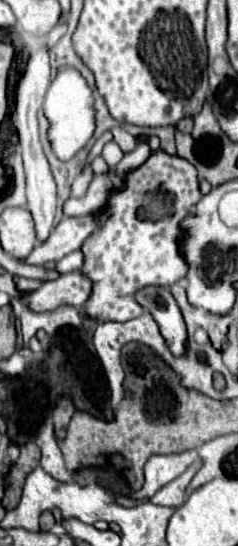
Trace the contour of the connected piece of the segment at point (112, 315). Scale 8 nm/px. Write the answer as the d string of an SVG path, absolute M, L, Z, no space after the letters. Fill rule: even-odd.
M157 151L141 167L131 171L125 183L127 185L123 191L113 191L109 195L107 203L111 211L109 215L103 215L103 227L97 233L93 233L81 247L85 255L83 273L93 281L93 293L85 303L85 311L87 315L101 321L129 321L133 317L139 317L147 309L159 323L161 335L167 339L171 351L175 355L181 355L185 351L187 331L181 311L173 295L165 287L171 287L187 275L187 263L179 255L177 239L181 237L179 221L185 215L189 215L201 199L197 171L189 161L177 155L171 157L163 151Z

